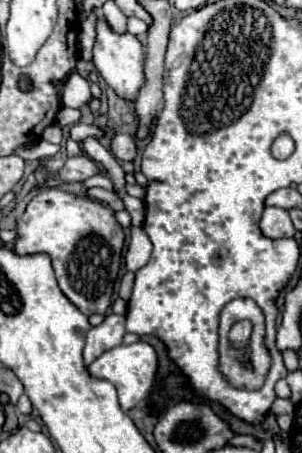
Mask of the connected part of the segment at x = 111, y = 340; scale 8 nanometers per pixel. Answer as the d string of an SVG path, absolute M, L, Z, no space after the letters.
M106 315L104 323L98 327L92 327L86 335L86 347L84 347L84 367L88 367L96 357L100 357L104 351L116 347L122 343L126 329L124 329L124 315Z

